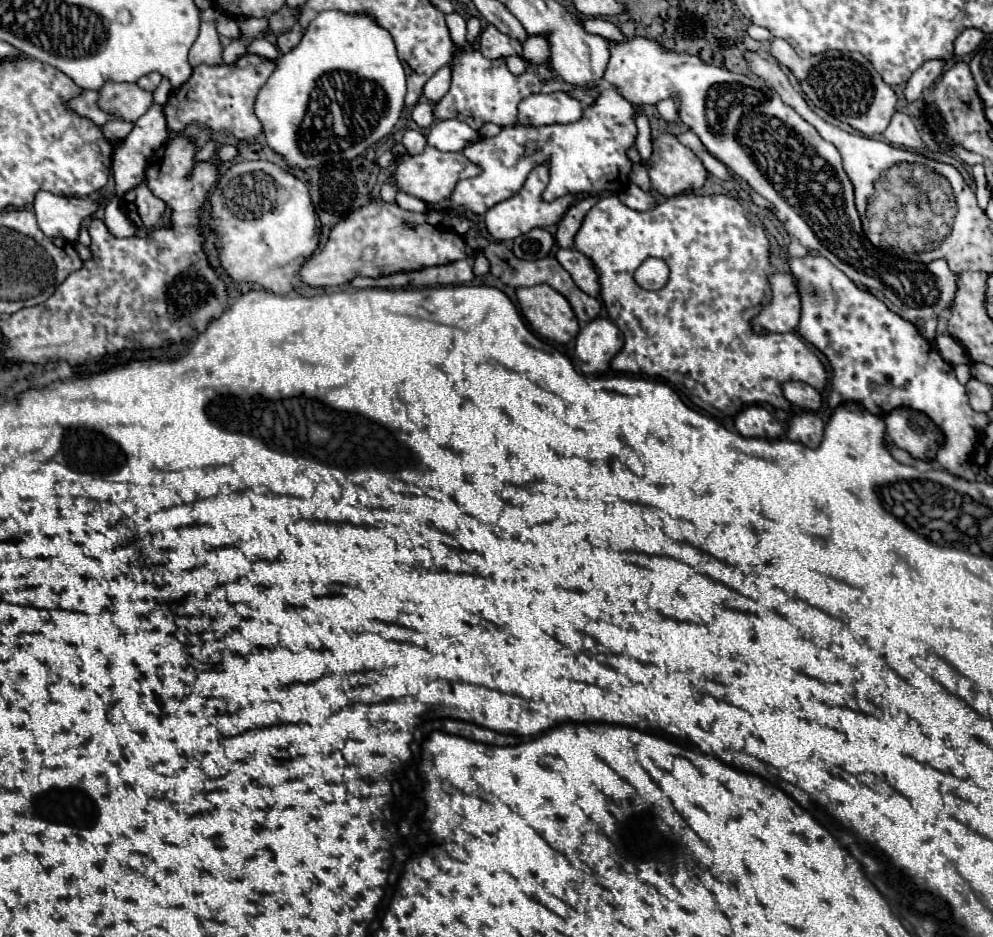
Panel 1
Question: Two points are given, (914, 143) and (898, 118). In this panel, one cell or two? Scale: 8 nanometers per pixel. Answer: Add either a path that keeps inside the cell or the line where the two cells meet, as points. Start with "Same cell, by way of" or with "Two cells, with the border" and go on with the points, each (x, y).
Same cell, by way of (911, 141), (896, 128)

